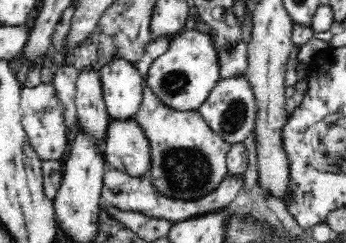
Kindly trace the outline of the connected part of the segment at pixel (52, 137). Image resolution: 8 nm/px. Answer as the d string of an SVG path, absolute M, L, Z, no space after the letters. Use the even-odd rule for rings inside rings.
M53 83L36 84L34 87L23 86L21 105L23 109L22 125L29 137L33 150L42 160L63 162L69 149L68 126L66 126L66 107L58 98L56 86Z

